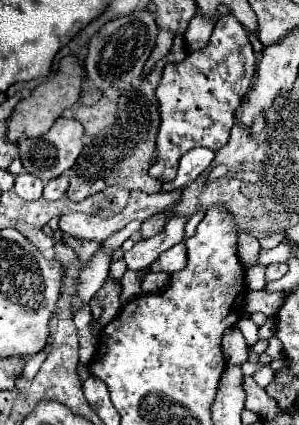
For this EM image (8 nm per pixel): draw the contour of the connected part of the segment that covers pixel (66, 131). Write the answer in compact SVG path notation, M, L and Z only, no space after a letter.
M60 117L46 135L36 137L36 139L22 139L18 145L20 145L20 159L22 159L24 169L40 177L42 181L50 181L62 175L74 165L74 161L82 153L82 135L84 135L84 127L76 119Z

